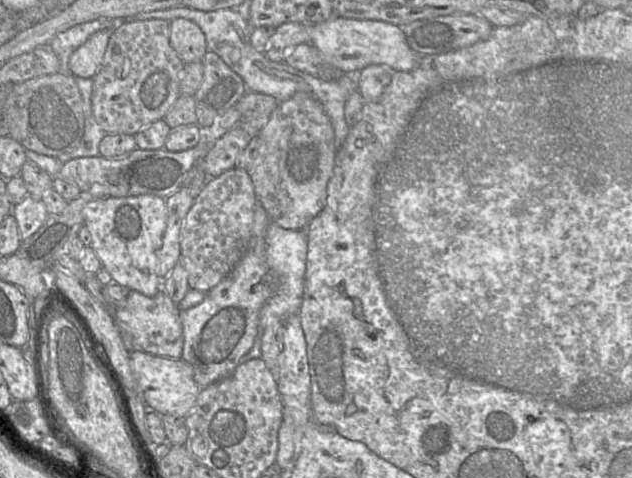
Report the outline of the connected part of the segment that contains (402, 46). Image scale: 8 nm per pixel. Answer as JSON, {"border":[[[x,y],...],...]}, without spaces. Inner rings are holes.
{"border":[[[335,18],[311,26],[310,44],[346,75],[355,75],[369,65],[383,65],[392,71],[411,71],[420,61],[406,41],[402,28],[383,21]]]}

